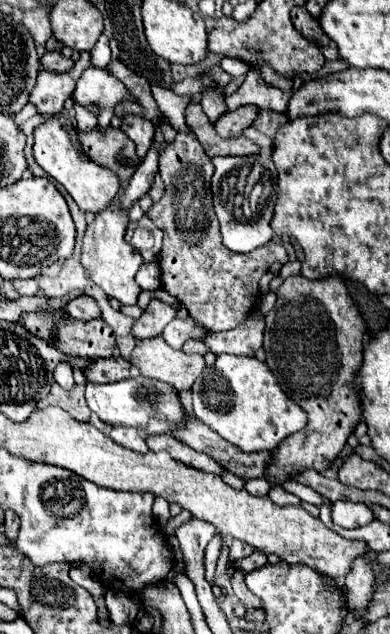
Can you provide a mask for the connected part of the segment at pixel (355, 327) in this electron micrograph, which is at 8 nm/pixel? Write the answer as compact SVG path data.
M339 274L309 280L289 276L277 290L275 308L265 316L267 366L283 392L307 412L307 426L283 440L273 452L267 480L279 484L287 474L313 468L321 472L343 450L361 420L361 402L353 388L353 374L361 366L365 322Z

